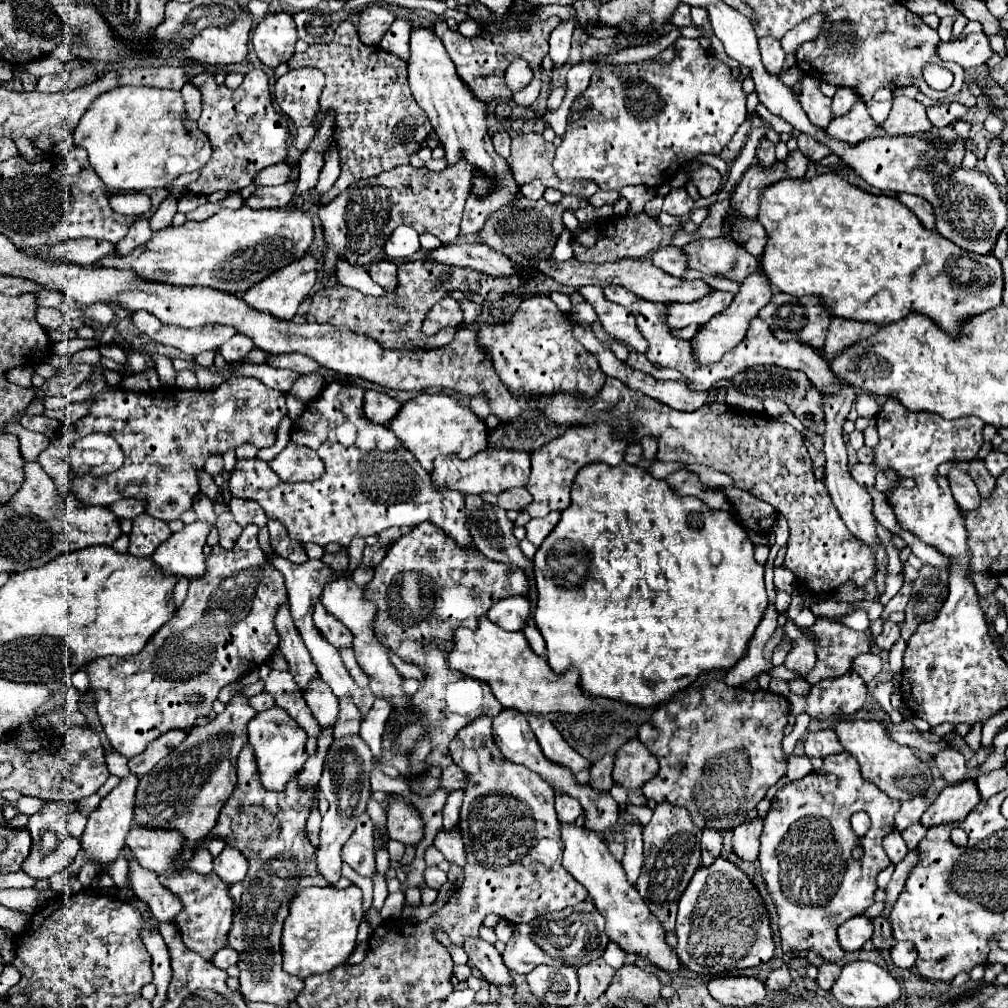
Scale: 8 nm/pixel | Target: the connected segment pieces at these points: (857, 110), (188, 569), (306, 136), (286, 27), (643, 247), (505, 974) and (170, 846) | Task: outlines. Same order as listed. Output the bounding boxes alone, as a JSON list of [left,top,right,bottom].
[[828,98,880,144],[152,522,214,578],[276,68,324,150],[252,12,296,68],[572,212,662,262],[464,938,514,986],[126,824,182,874]]

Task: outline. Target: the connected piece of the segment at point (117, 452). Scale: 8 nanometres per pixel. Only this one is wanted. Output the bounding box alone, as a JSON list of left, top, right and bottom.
[70,434,122,476]

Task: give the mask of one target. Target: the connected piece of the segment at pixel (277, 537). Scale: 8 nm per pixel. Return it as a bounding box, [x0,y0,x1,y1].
[268,520,308,564]

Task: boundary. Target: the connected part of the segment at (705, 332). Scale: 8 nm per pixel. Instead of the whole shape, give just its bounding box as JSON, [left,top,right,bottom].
[688,272,772,366]

